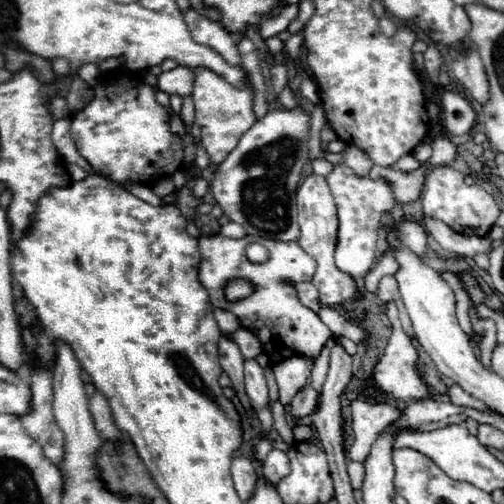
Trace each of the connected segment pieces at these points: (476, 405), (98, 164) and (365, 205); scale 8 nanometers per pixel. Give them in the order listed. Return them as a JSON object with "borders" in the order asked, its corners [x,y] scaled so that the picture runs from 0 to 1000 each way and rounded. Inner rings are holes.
{"borders":[[[[911,764],[895,768],[895,800],[903,804],[919,804],[919,808],[938,808],[938,812],[966,812],[966,804],[942,788],[935,788],[931,780],[923,780]]],[[[236,149],[220,161],[200,161],[185,173],[188,192],[161,220],[141,232],[141,272],[153,288],[161,312],[185,331],[188,343],[236,363],[300,363],[315,347],[312,327],[359,327],[363,323],[363,284],[335,256],[335,224],[323,208],[308,200],[308,177],[292,169],[276,149]]],[[[681,323],[665,327],[665,335],[649,347],[649,363],[673,415],[665,522],[677,538],[708,554],[716,546],[728,546],[744,518],[744,482],[748,482],[748,458],[756,450],[756,427],[784,407],[784,387],[776,387],[776,363],[760,363],[760,355],[740,359],[732,351],[708,351]]]]}

